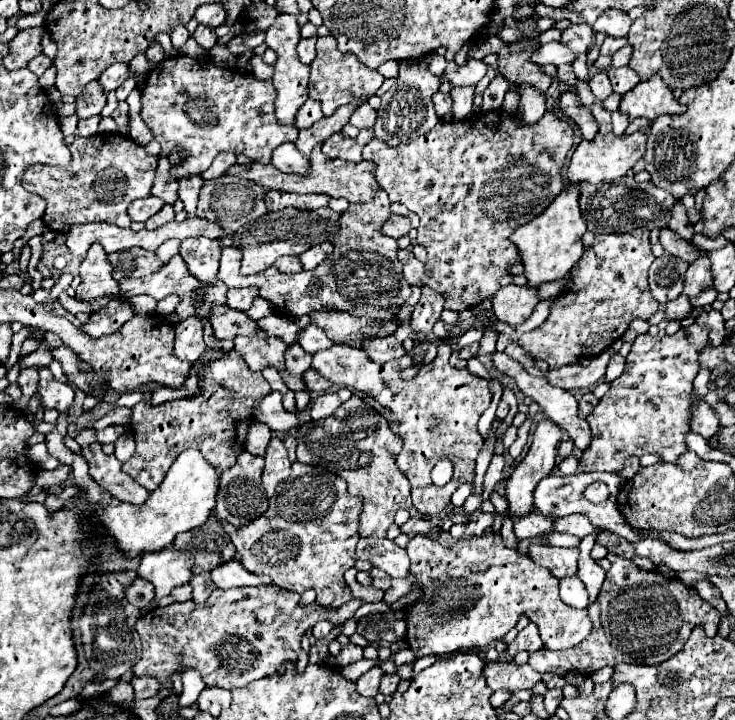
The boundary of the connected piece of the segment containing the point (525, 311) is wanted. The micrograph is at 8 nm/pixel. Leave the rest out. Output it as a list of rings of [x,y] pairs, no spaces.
[[[509,284],[495,294],[493,312],[501,322],[509,326],[519,326],[531,316],[537,302],[539,302],[537,290],[531,290],[529,286]]]

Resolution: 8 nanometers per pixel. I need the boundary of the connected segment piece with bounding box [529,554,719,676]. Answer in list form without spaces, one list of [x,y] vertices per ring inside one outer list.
[[[615,554],[609,558],[611,570],[607,572],[597,600],[587,608],[593,622],[591,634],[571,650],[553,652],[543,648],[533,652],[529,656],[529,666],[533,670],[557,676],[565,676],[569,672],[589,676],[603,666],[615,666],[619,662],[661,664],[683,648],[695,626],[701,626],[707,636],[717,634],[719,610],[707,606],[695,588],[661,574],[655,582],[653,572],[639,570],[631,560]]]

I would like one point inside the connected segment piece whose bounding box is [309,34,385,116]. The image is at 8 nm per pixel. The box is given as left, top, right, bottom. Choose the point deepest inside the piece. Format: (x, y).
(336, 78)

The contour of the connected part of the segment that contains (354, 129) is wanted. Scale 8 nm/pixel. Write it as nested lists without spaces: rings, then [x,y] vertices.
[[[365,102],[363,106],[359,106],[359,108],[353,112],[353,116],[351,116],[349,122],[343,126],[341,132],[343,132],[345,136],[349,136],[349,138],[355,138],[359,130],[363,130],[363,128],[373,128],[375,118],[377,118],[377,112]]]

